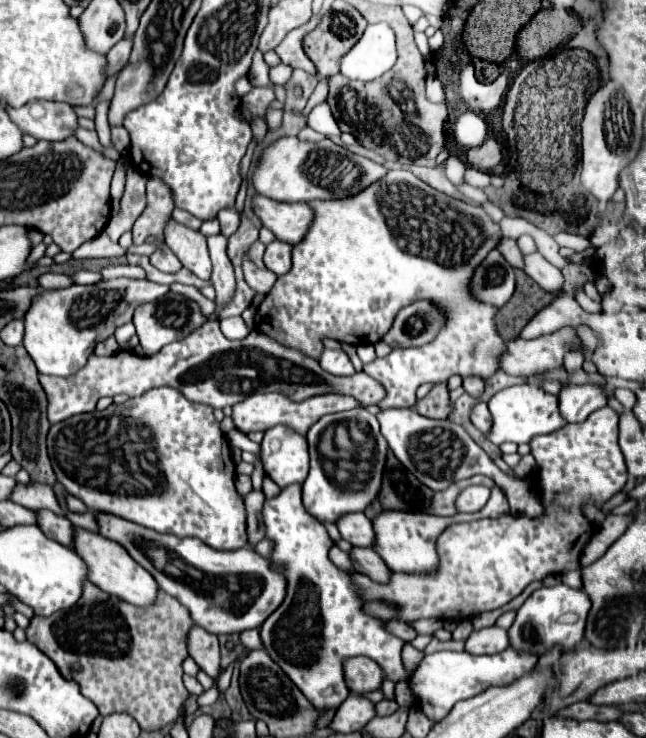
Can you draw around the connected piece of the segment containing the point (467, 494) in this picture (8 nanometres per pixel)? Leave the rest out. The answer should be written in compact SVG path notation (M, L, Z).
M469 486L459 494L457 510L459 512L477 512L487 504L489 494L491 494L491 490L485 486Z

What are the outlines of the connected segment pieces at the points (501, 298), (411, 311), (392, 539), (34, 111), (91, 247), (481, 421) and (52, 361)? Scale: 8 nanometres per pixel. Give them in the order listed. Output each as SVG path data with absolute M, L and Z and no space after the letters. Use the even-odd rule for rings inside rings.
M493 250L475 270L471 288L479 300L493 306L503 306L509 302L515 290L515 268L503 258L499 250Z
M419 300L397 314L391 330L381 338L381 342L389 344L391 348L423 346L435 338L441 326L443 316L439 310L431 302Z
M381 512L375 520L375 552L385 560L393 572L401 574L435 574L439 568L437 538L439 534L453 524L455 518L443 518L433 514L413 514L413 512Z
M33 100L23 108L7 108L11 120L37 140L65 140L79 128L77 114L65 102Z
M101 232L97 238L85 242L79 250L75 250L73 258L113 258L123 254L125 250L117 242L111 242L111 238L105 232Z
M477 402L473 408L471 408L471 422L481 430L481 432L487 432L491 428L491 414L489 414L489 408L485 402Z
M113 278L89 286L73 284L63 290L45 290L25 314L23 346L41 374L69 378L87 364L97 342L113 336L119 326L131 322L137 306L157 300L167 292L169 286L135 278Z

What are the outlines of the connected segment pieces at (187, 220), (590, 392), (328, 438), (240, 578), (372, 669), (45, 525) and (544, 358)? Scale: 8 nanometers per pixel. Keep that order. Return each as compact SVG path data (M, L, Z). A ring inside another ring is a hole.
M175 208L175 212L173 212L173 218L179 222L179 224L185 224L185 226L189 226L189 228L199 228L201 226L201 220L199 218L195 218L193 214L189 214L189 212L183 212L183 210L179 210L179 208Z
M597 384L567 386L559 392L559 410L567 422L583 422L591 412L605 404L603 388Z
M363 406L347 410L347 412L337 412L337 414L327 414L323 418L319 418L307 432L307 442L309 442L309 456L311 456L311 470L307 480L303 482L303 504L305 510L309 514L313 514L319 522L331 522L337 524L339 518L343 518L343 514L351 514L351 512L365 512L365 508L379 496L381 490L381 478L383 478L383 468L385 468L387 451L387 440L383 438L383 434L379 432L379 422L373 414L369 414ZM345 420L355 420L355 422L365 422L371 426L371 436L375 438L375 454L373 458L375 462L371 464L369 470L351 470L351 462L353 462L353 452L349 454L349 448L341 448L341 436L339 436L339 424Z
M95 512L95 518L99 524L99 534L121 544L137 564L141 564L145 570L149 570L155 576L161 590L177 598L189 610L195 624L205 628L211 634L241 634L243 630L259 628L285 598L285 586L287 586L285 578L277 574L275 570L271 570L269 560L259 556L251 548L241 548L233 552L217 552L213 548L207 548L207 544L199 542L197 538L189 538L189 536L179 538L173 534L159 534L151 528L139 526L135 522L123 520L107 512Z
M363 656L349 658L343 664L343 668L345 668L345 682L349 690L355 694L369 694L373 690L379 690L385 680L383 668L371 658L363 658Z
M41 510L37 512L39 516L39 528L43 530L43 534L67 548L73 548L73 534L75 534L75 526L59 514L53 514L49 510Z
M565 326L565 328L561 328L561 330L553 332L553 334L547 334L547 336L535 338L535 340L517 338L517 340L507 342L507 352L501 356L501 360L503 360L501 370L505 370L507 374L513 374L513 376L521 376L521 378L533 378L537 374L545 374L545 372L563 368L565 354L573 352L573 350L577 350L581 354L585 352L579 334L571 326Z

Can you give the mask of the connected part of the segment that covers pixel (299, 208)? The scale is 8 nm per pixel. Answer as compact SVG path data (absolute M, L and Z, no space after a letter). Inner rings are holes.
M255 196L253 210L261 218L263 226L267 226L277 240L289 242L293 246L305 238L315 218L315 212L309 204L285 204L267 196Z

